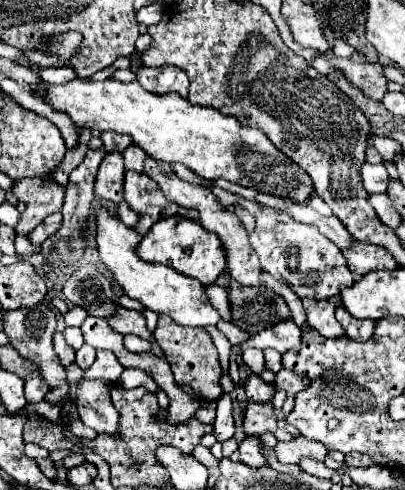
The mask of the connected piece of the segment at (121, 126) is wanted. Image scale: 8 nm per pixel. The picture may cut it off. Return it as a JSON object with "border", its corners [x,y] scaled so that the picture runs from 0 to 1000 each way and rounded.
{"border":[[[195,157],[160,173],[101,165],[96,182],[106,182],[106,198],[121,202],[126,218],[170,235],[190,259],[314,271],[363,320],[407,333],[452,333],[501,365],[560,365],[644,394],[714,402],[733,414],[753,414],[773,394],[758,353],[733,333],[719,333],[649,267],[600,259],[580,239],[546,235],[526,218],[472,214],[437,190],[383,194],[338,165],[299,169],[284,161],[230,165]]]}

